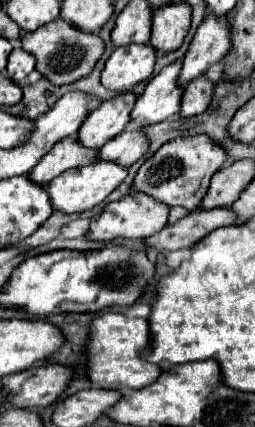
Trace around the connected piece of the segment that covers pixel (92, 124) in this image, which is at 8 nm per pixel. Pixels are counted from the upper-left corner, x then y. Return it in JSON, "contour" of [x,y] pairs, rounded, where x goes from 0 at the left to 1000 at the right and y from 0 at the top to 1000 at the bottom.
{"contour":[[[478,218],[439,237],[392,241],[314,293],[298,311],[306,335],[345,349],[392,349],[416,330],[471,316],[502,293],[525,241],[533,222],[518,218]]]}

